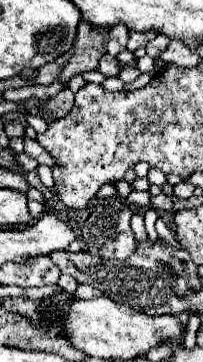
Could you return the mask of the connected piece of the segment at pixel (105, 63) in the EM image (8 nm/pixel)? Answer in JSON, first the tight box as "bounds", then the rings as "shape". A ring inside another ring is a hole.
{"bounds":[100,53,120,77],"shape":[[[104,53],[102,59],[100,59],[100,73],[104,73],[106,77],[116,77],[120,73],[118,71],[118,61],[112,55]]]}

